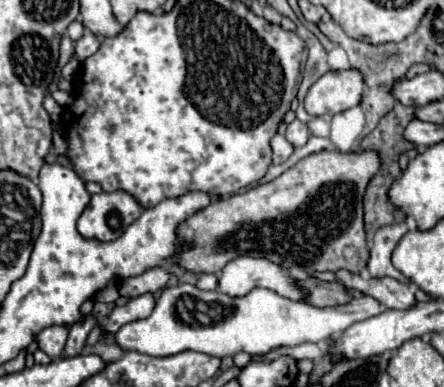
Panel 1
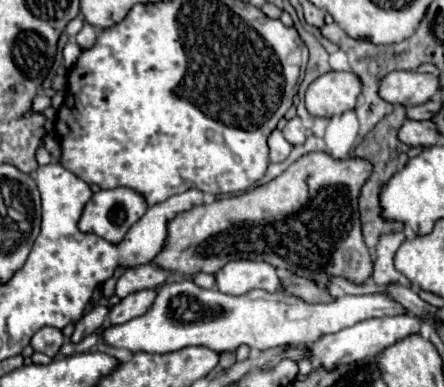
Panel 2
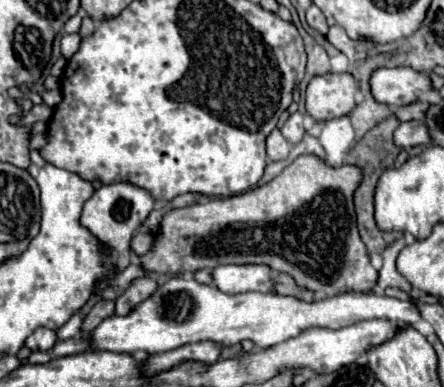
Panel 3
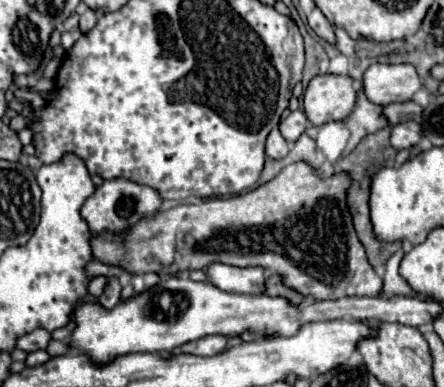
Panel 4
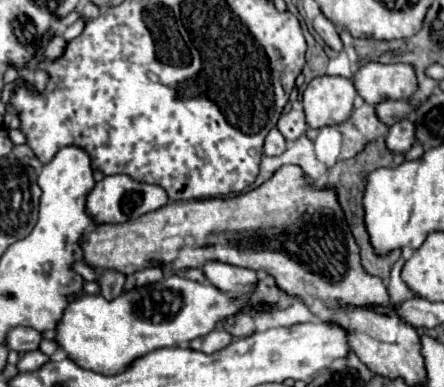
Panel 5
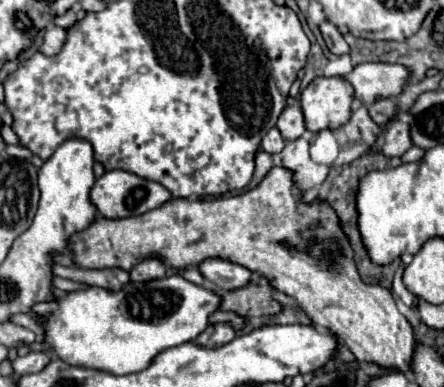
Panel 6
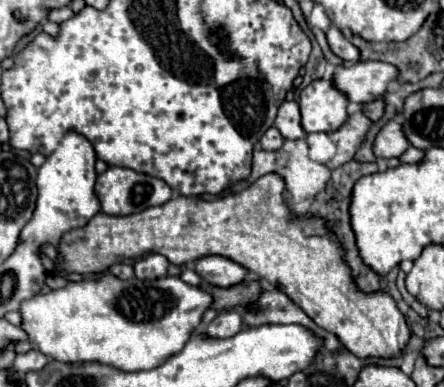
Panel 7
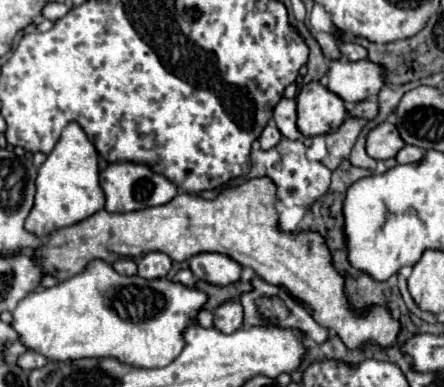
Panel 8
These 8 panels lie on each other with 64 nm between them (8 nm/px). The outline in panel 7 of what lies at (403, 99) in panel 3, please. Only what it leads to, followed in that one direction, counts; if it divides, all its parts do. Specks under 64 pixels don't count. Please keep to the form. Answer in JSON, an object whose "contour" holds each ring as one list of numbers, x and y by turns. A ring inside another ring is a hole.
{"contour":[[356,62,352,68,338,68,334,84,350,102,368,104,386,94,388,84,398,78,398,68,386,62]]}

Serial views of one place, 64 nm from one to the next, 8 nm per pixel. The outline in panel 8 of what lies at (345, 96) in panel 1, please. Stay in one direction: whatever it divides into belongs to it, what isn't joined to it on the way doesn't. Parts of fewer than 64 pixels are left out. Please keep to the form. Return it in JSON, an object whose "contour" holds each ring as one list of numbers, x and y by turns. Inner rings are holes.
{"contour":[[310,82,302,86,296,102,298,128,308,138,334,132,348,116,344,100,330,92,322,82]]}

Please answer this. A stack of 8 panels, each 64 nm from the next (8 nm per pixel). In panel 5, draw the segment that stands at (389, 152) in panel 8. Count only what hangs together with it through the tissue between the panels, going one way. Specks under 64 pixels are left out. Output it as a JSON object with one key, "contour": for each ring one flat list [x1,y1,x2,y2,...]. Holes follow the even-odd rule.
{"contour":[[402,120,402,122,396,122,394,126,390,126,388,136,386,136,386,146,392,152,404,154,406,150,412,148,414,142,416,142,416,130,410,120]]}

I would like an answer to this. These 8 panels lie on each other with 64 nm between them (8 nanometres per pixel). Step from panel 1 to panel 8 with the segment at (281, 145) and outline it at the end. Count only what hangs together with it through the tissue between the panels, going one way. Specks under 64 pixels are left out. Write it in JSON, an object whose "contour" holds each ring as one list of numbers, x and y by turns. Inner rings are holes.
{"contour":[[268,122,268,126,264,128,264,132,260,134,260,138,258,138,258,142,260,142,260,146,262,146,262,150,270,150,270,148,274,148,274,146,278,146,278,142,282,140,282,134,280,134,280,130,276,128,276,124,274,122]]}

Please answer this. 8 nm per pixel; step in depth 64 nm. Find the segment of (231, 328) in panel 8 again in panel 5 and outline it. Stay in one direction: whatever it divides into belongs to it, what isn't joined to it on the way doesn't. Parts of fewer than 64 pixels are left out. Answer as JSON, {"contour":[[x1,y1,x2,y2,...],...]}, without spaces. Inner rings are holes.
{"contour":[[216,328,208,336,202,336,202,338,192,340,190,342,190,348,192,350,198,350,198,352,204,352,204,354,214,354,214,352,226,348,230,342,232,342,232,336,226,330]]}

